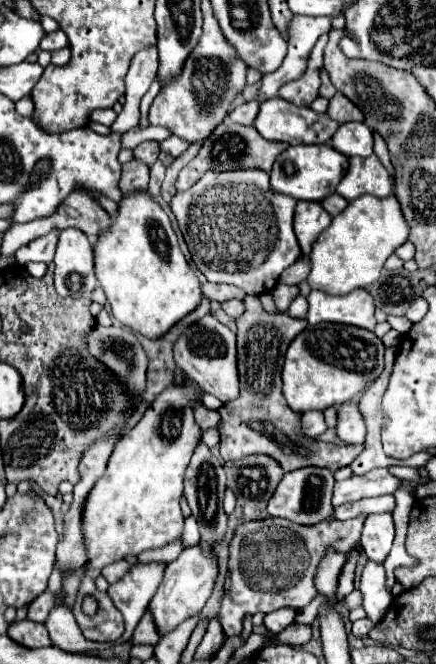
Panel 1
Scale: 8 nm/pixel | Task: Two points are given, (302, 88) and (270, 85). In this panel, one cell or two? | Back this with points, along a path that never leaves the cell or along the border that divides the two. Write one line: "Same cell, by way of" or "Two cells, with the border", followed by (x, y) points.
Two cells, with the border (278, 96), (279, 89), (283, 85), (296, 81), (300, 76), (304, 75), (308, 67), (312, 48), (321, 35), (328, 33)

